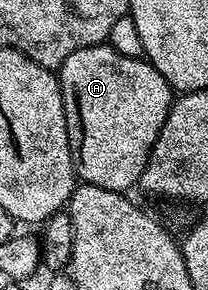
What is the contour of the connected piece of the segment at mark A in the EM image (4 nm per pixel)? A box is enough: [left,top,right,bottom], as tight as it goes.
[58,45,174,193]

